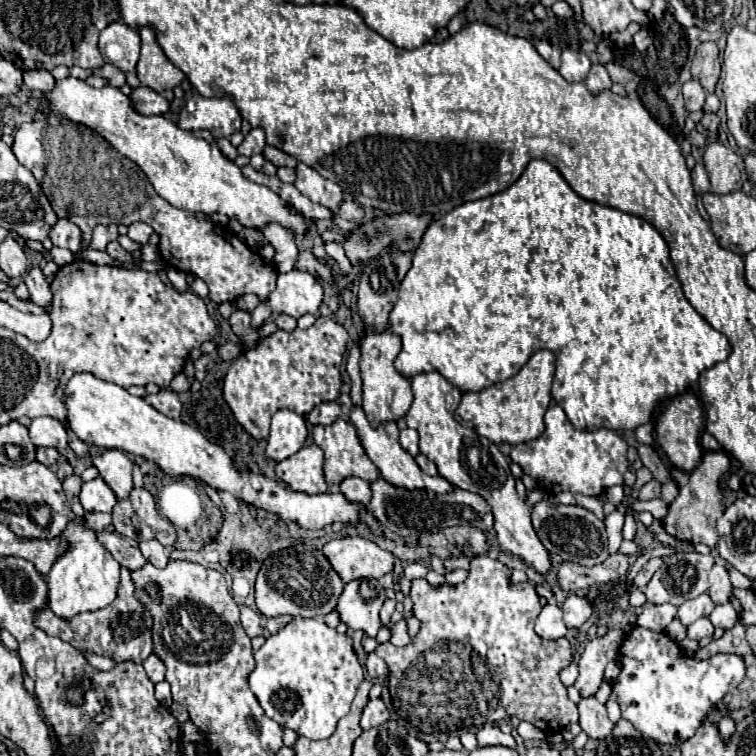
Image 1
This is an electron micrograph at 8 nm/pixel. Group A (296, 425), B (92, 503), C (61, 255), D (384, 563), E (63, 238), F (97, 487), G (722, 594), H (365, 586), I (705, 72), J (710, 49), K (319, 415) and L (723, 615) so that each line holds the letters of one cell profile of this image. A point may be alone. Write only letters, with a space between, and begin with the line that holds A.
A
B F
C
D
E
G
H
I J
K
L

